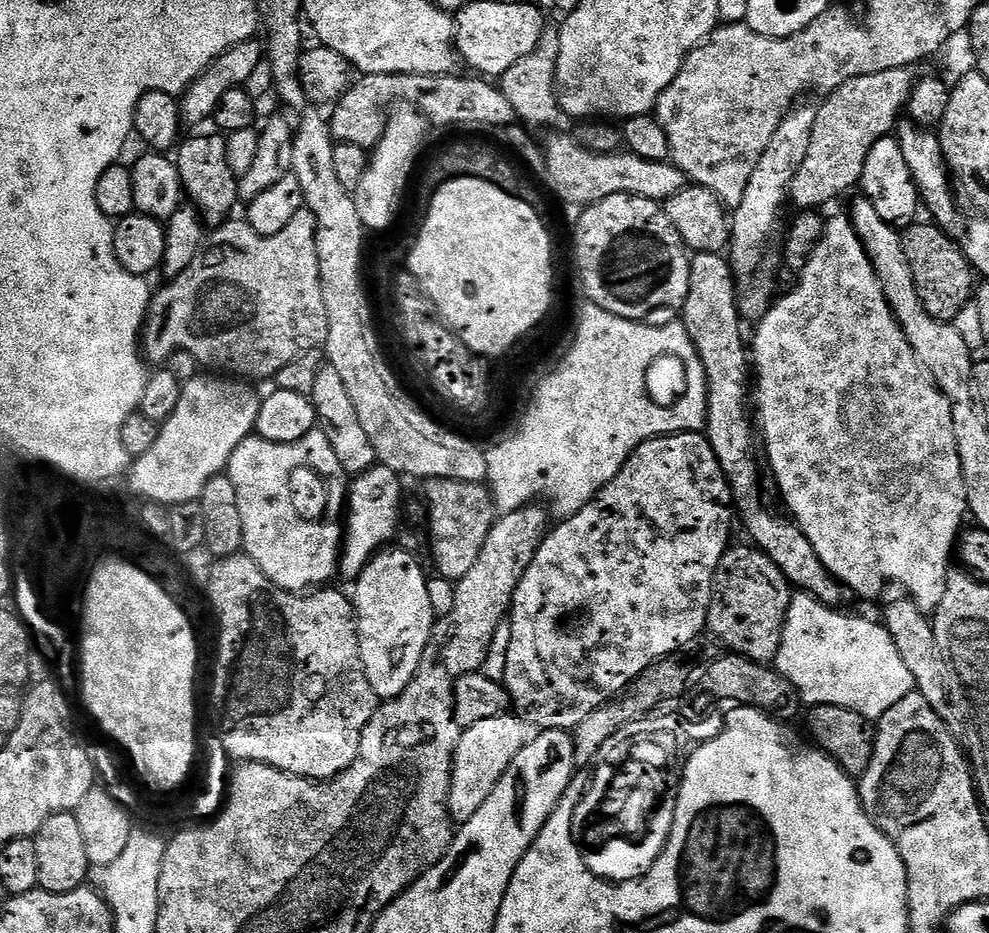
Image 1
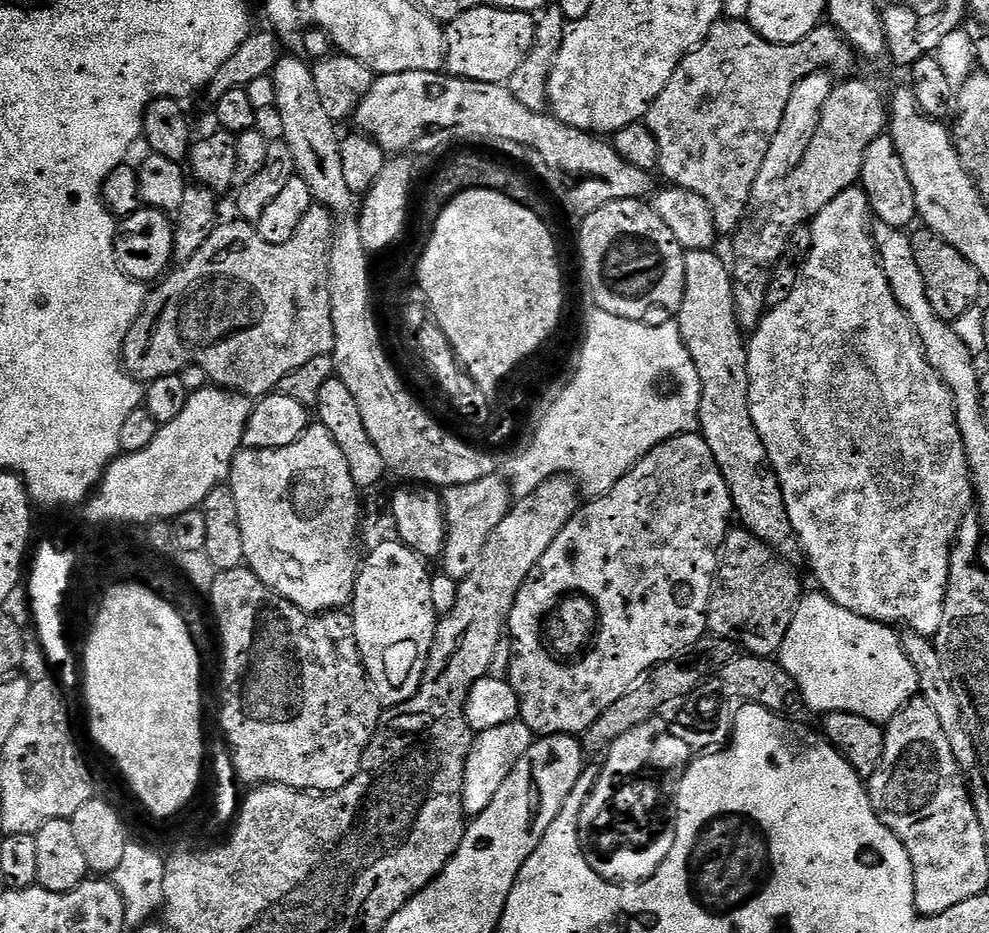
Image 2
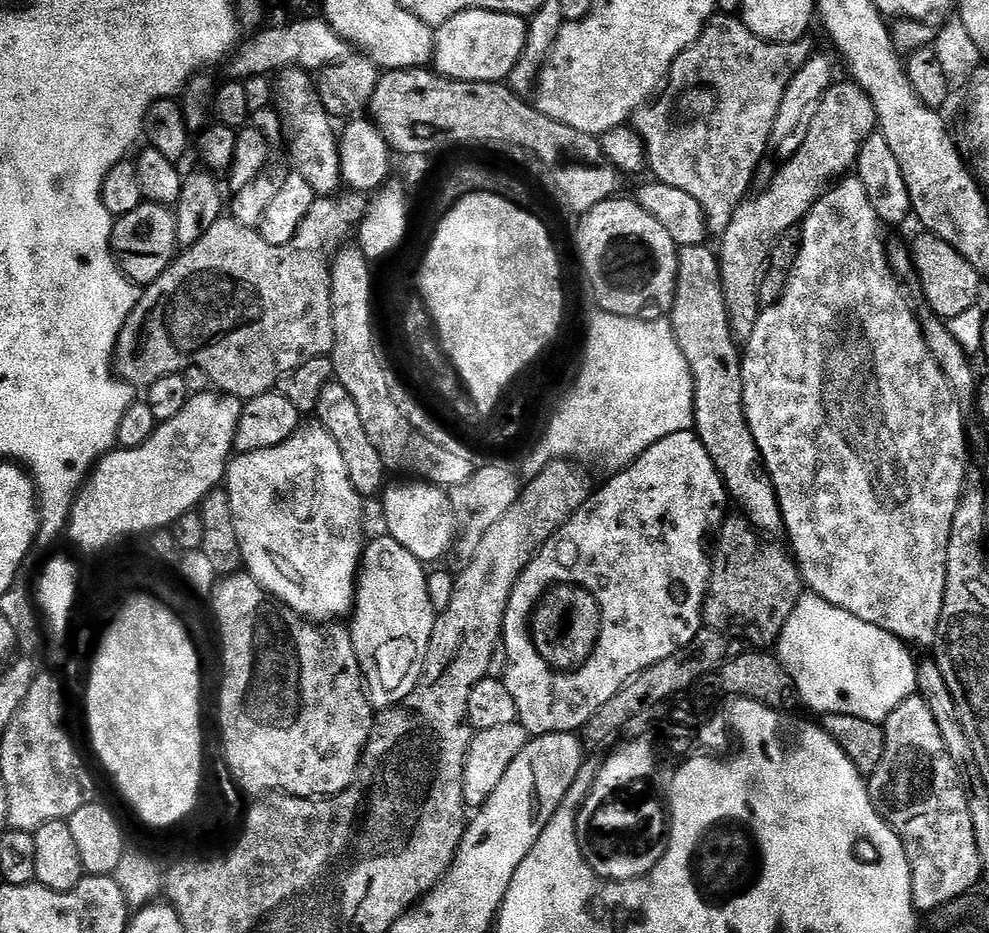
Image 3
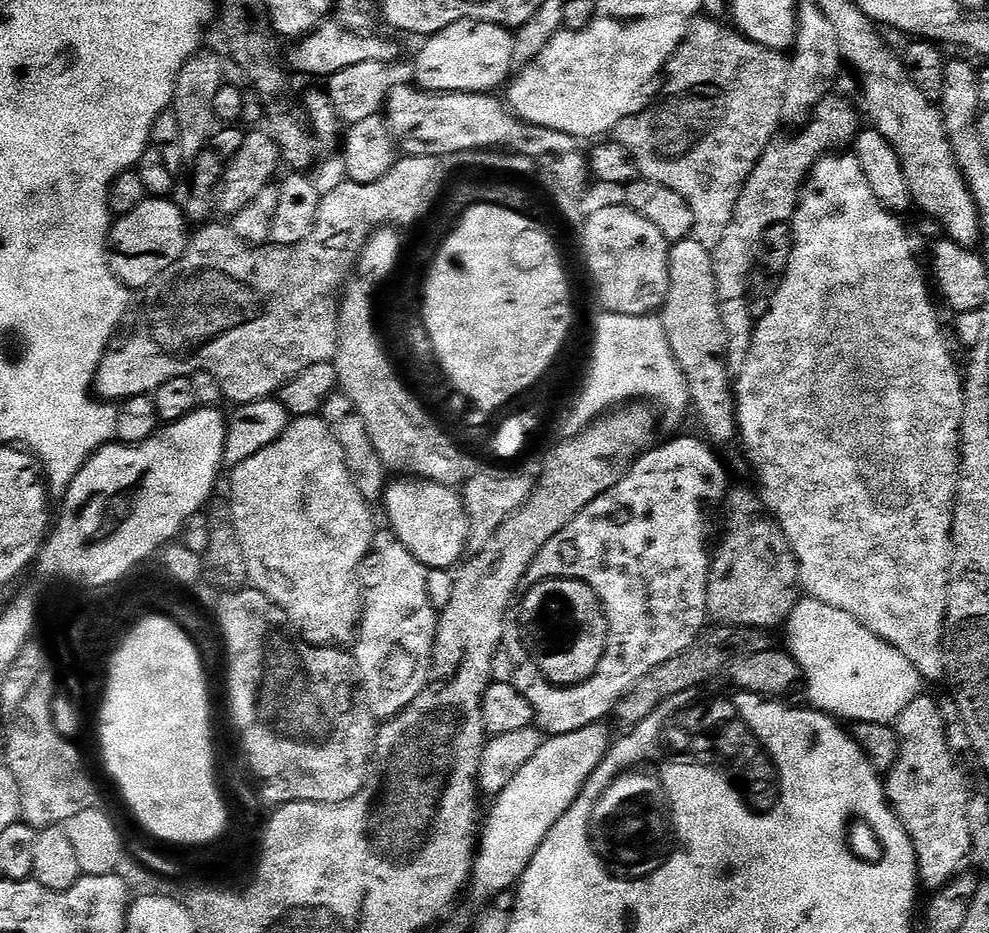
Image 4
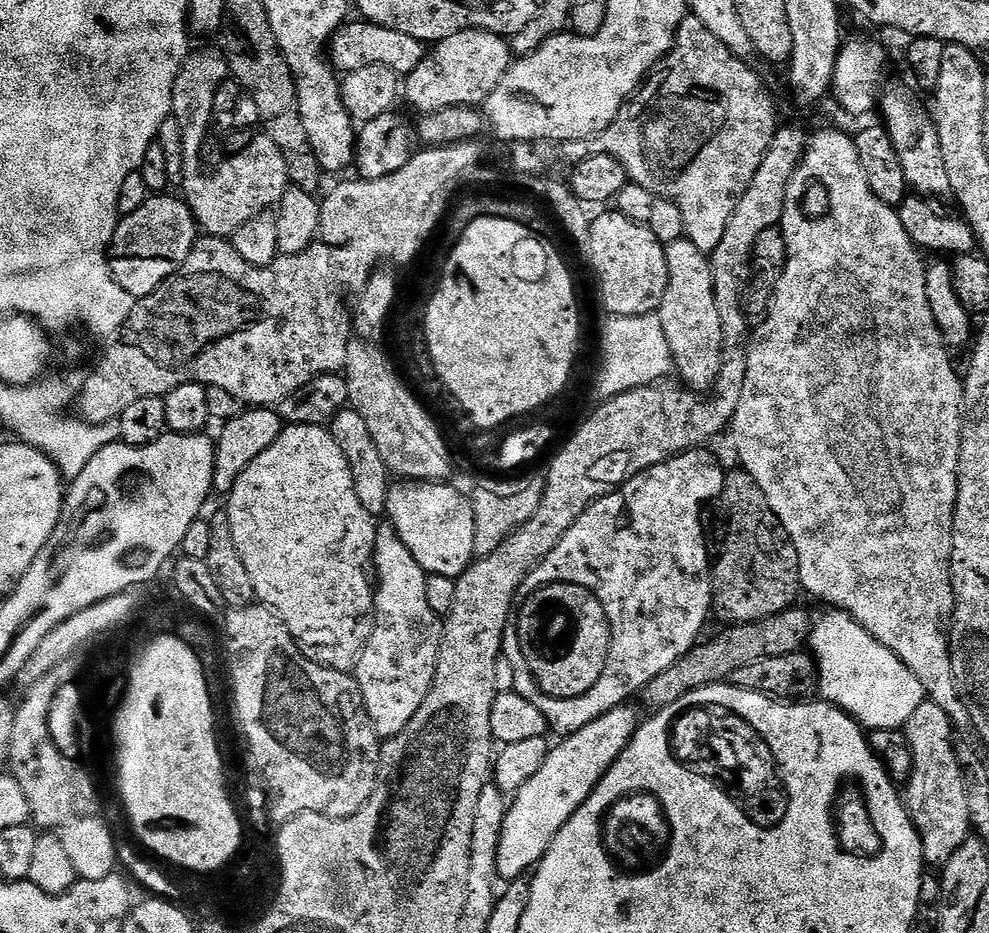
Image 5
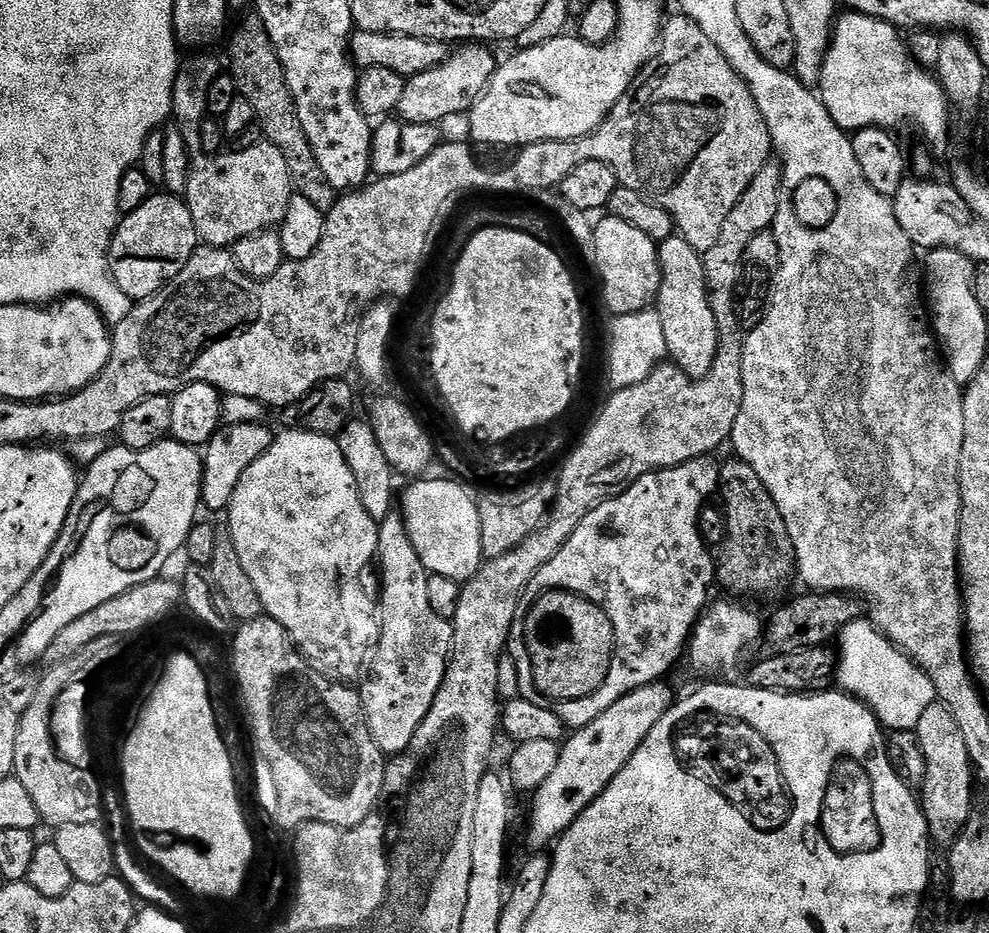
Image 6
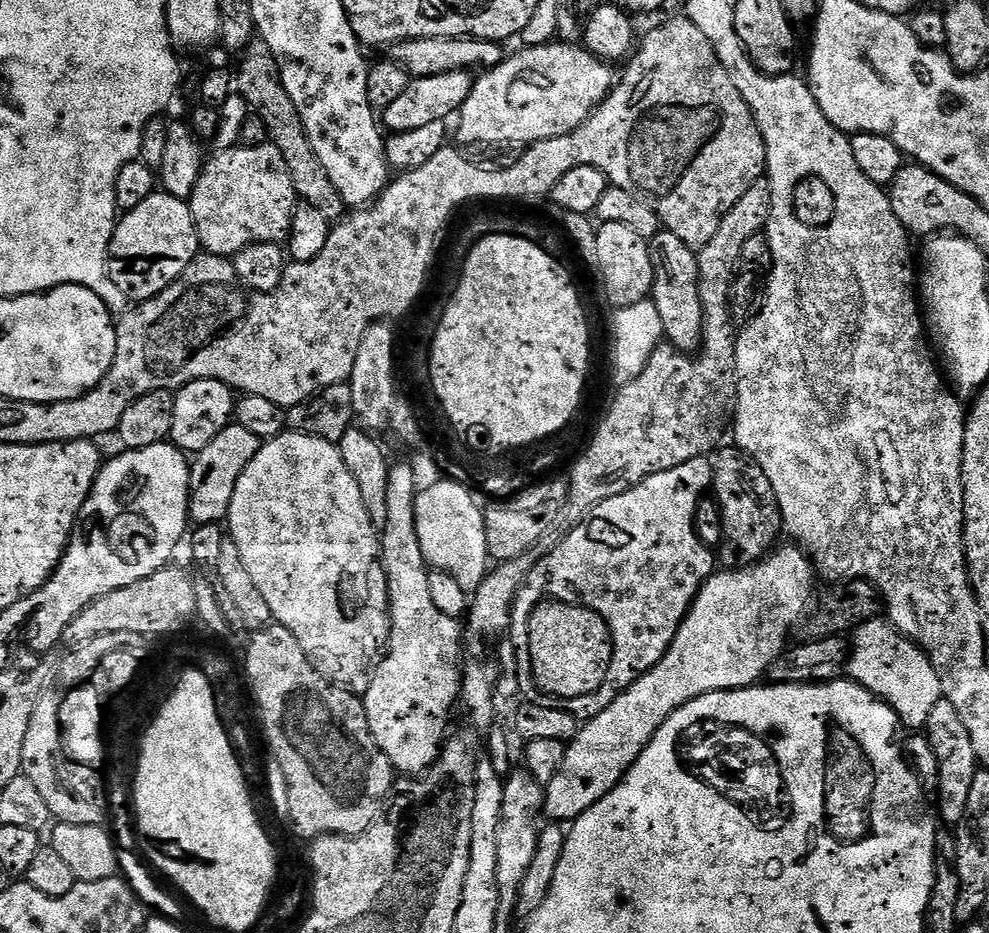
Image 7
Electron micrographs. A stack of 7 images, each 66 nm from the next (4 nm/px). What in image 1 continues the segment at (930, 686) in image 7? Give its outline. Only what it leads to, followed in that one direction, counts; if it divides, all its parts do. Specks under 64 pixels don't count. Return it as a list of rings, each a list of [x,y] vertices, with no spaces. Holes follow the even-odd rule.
[[[797,591],[790,602],[774,667],[799,690],[805,705],[842,706],[846,710],[854,710],[854,714],[862,714],[867,720],[879,722],[890,706],[898,706],[902,698],[914,691],[914,674],[910,674],[910,669],[902,663],[902,654],[898,654],[898,646],[894,646],[894,638],[890,638],[883,623],[876,621],[875,624],[864,616],[847,616],[840,611],[844,610],[823,604],[809,593]]]

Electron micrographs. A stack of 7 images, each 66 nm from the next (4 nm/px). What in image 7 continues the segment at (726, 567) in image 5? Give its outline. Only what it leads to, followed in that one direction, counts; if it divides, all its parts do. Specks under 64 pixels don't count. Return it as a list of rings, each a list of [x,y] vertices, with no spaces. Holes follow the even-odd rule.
[[[723,448],[711,457],[711,491],[716,492],[720,520],[724,523],[724,545],[718,548],[718,556],[723,563],[724,560],[728,563],[725,565],[729,569],[735,570],[763,560],[777,547],[776,539],[782,536],[782,521],[774,486],[770,486],[770,478],[766,478],[762,466],[758,466],[758,462],[754,462],[754,458],[747,456],[741,448]]]

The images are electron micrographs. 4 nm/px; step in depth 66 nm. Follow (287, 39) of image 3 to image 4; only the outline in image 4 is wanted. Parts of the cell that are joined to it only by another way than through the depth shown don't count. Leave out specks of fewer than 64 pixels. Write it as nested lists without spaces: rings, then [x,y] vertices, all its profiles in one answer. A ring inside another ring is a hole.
[[[325,22],[308,36],[291,45],[287,63],[292,63],[291,71],[305,72],[308,76],[327,78],[338,74],[338,70],[347,70],[349,66],[358,66],[362,62],[382,62],[395,65],[400,56],[400,48],[388,36],[371,36],[368,30],[348,28],[342,22]]]

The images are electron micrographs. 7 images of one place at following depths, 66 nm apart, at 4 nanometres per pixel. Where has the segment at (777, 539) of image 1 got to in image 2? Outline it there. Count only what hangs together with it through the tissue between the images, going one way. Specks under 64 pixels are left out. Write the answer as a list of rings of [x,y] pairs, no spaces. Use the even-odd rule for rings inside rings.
[[[694,250],[685,255],[686,262],[686,286],[682,294],[682,306],[678,310],[678,323],[680,325],[680,333],[684,339],[686,350],[690,350],[690,358],[694,358],[694,366],[698,370],[698,378],[702,386],[702,398],[700,399],[700,426],[699,435],[704,437],[706,446],[710,446],[710,454],[714,454],[714,462],[718,462],[718,470],[722,470],[722,478],[726,478],[726,486],[730,490],[730,498],[732,499],[732,507],[735,515],[738,517],[739,523],[748,531],[752,532],[762,542],[766,542],[770,547],[783,556],[785,560],[795,561],[795,556],[801,555],[800,539],[796,536],[794,526],[790,526],[790,514],[786,510],[786,502],[782,498],[782,490],[780,483],[776,477],[776,473],[772,471],[771,464],[768,463],[768,455],[766,454],[766,446],[762,446],[762,438],[758,434],[758,430],[754,426],[754,418],[750,414],[750,374],[748,373],[748,346],[746,343],[745,333],[742,331],[738,318],[736,317],[736,307],[734,306],[734,290],[732,289],[734,277],[731,267],[719,256],[719,251],[713,250]]]

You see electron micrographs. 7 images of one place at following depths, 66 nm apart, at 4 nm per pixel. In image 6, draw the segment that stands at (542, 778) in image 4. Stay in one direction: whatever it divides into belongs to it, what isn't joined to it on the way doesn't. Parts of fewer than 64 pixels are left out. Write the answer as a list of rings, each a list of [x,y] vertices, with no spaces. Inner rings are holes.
[[[667,683],[647,684],[614,702],[602,718],[594,718],[590,726],[575,729],[563,741],[560,749],[560,761],[546,782],[537,788],[532,800],[532,817],[528,820],[529,849],[544,850],[557,838],[563,836],[569,826],[578,819],[601,794],[614,782],[618,770],[634,758],[634,750],[642,746],[646,734],[663,716],[669,715],[672,704],[672,692]],[[572,736],[572,737],[571,737]],[[549,843],[549,844],[548,844]],[[548,844],[548,845],[547,845]]]

